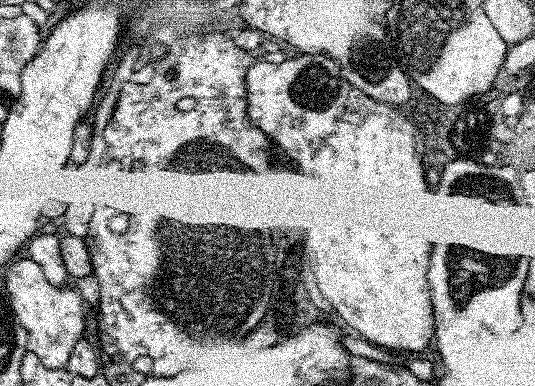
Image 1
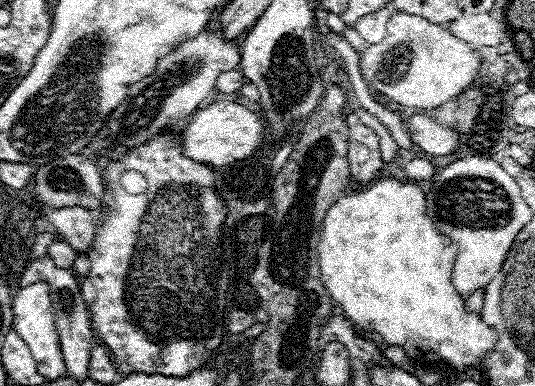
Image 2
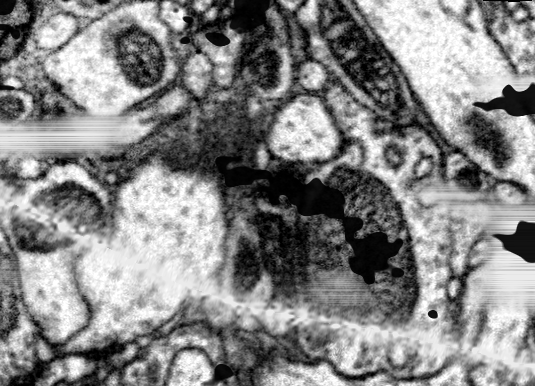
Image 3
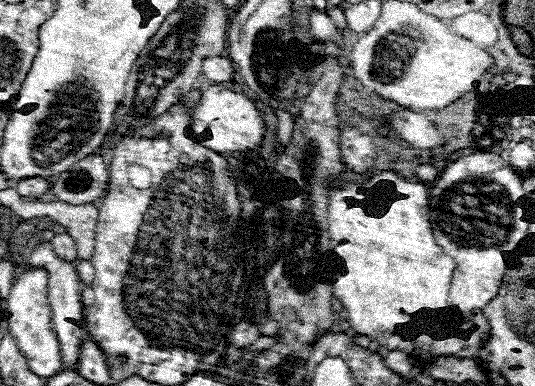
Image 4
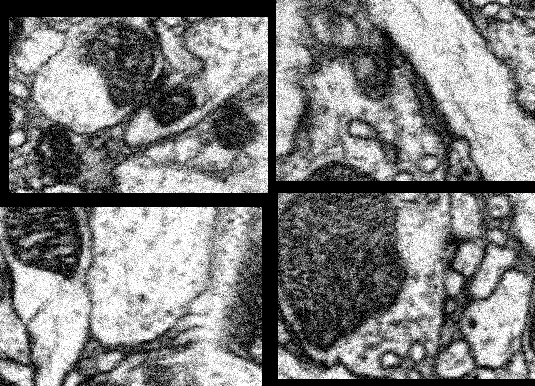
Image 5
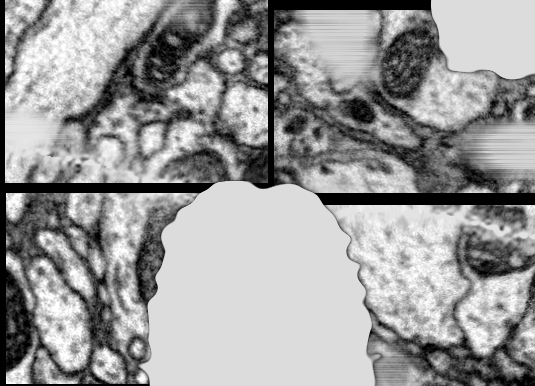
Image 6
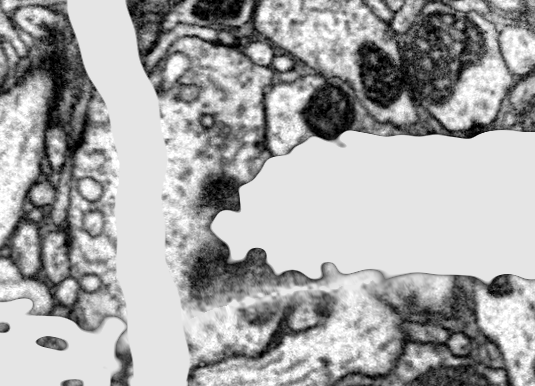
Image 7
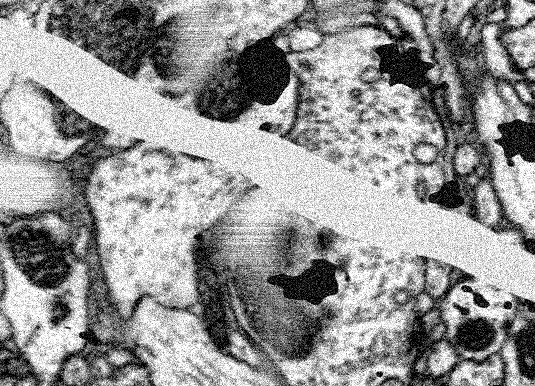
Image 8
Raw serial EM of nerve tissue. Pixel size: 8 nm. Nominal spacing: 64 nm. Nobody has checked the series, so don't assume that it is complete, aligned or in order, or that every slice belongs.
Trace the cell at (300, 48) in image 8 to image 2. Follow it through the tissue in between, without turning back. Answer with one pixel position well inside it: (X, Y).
(230, 82)

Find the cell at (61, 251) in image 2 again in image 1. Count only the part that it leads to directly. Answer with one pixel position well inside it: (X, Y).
(75, 253)

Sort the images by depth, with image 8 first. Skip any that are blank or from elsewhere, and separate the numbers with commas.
8, 7, 1, 5, 6, 3, 4, 2

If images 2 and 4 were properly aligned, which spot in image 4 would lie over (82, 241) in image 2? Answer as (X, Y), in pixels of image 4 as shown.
(83, 237)

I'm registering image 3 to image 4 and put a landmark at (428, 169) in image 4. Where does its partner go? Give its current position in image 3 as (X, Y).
(116, 173)

